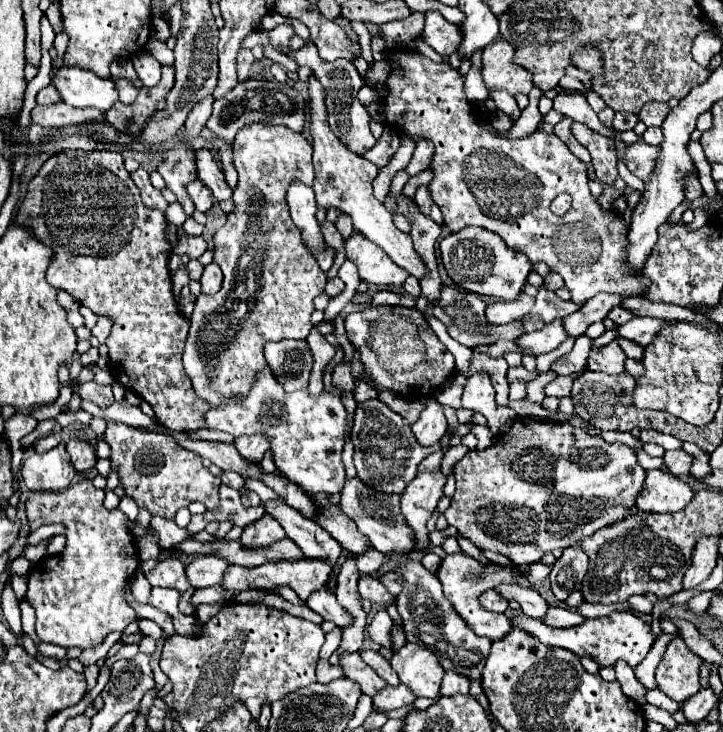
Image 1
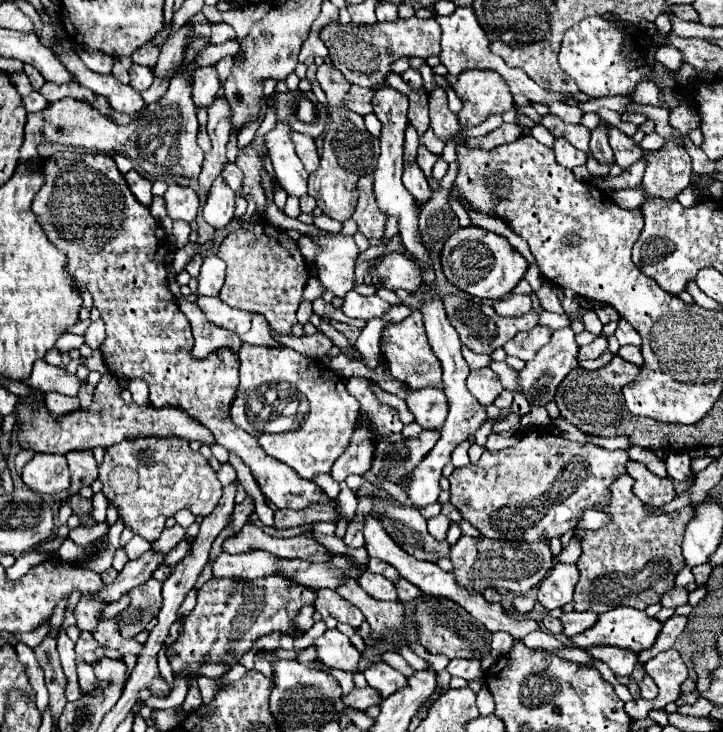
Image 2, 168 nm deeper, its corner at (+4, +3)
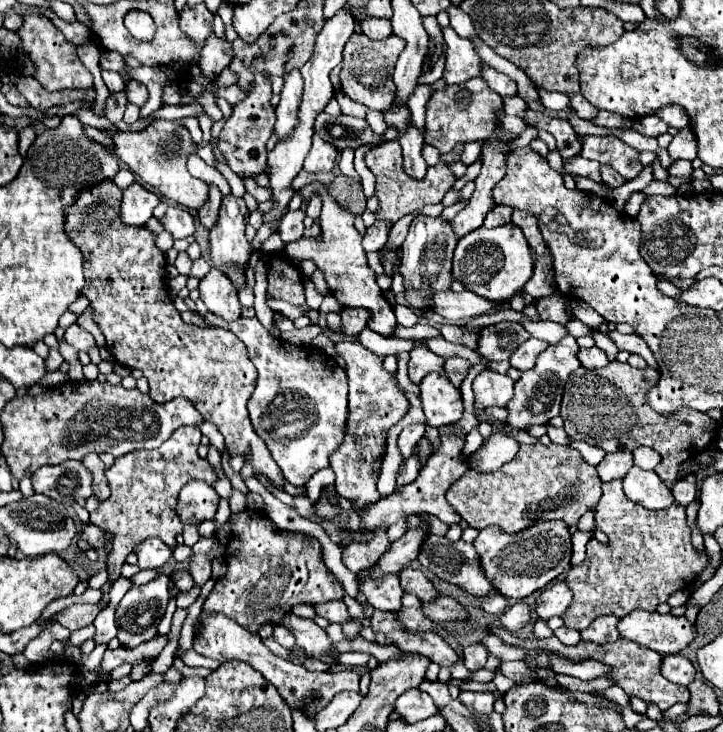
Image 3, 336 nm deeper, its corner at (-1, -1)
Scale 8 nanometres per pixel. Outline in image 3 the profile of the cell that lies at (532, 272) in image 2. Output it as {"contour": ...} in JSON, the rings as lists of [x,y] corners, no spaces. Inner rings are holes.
{"contour":[[[496,205],[491,212],[488,213],[482,227],[492,229],[504,225],[511,220],[513,209],[506,205]]]}

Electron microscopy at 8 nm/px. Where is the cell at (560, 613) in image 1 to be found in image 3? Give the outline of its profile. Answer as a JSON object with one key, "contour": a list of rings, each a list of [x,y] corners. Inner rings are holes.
{"contour":[[[615,615],[597,617],[587,629],[581,631],[581,637],[585,641],[595,641],[595,643],[611,643],[611,641],[617,641],[619,639],[617,623],[619,623],[619,617],[615,617]]]}

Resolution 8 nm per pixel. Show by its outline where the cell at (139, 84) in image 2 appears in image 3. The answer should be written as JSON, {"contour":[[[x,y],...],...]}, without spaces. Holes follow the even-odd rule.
{"contour":[[[127,81],[125,91],[127,91],[127,101],[133,103],[133,105],[137,105],[137,107],[143,107],[143,103],[149,97],[147,87],[143,83],[139,83],[139,81]]]}

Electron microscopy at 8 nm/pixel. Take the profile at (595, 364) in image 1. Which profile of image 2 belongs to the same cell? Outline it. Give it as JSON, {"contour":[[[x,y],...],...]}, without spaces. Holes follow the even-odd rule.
{"contour":[[[604,335],[596,337],[590,345],[580,347],[578,351],[578,359],[598,359],[600,355],[604,355],[604,351],[608,349],[608,339]]]}

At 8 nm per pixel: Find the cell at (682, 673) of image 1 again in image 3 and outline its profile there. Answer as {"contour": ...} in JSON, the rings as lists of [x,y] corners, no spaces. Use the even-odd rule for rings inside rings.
{"contour":[[[665,655],[663,657],[663,667],[661,673],[679,685],[689,685],[695,679],[695,667],[691,665],[691,661],[683,655]]]}

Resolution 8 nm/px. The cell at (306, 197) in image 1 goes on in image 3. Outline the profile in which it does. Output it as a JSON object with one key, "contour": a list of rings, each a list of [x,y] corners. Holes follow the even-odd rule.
{"contour":[[[293,69],[289,75],[285,75],[285,85],[281,89],[281,101],[275,109],[277,113],[277,123],[275,123],[275,133],[279,139],[287,137],[295,123],[297,123],[297,111],[301,103],[301,93],[303,93],[303,79],[301,71]]]}

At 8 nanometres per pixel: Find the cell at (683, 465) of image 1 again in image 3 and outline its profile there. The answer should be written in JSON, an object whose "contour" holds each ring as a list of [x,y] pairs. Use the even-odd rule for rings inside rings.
{"contour":[[[691,479],[687,481],[677,481],[673,485],[673,497],[675,497],[675,505],[683,505],[687,507],[691,501],[695,501],[695,483]]]}

